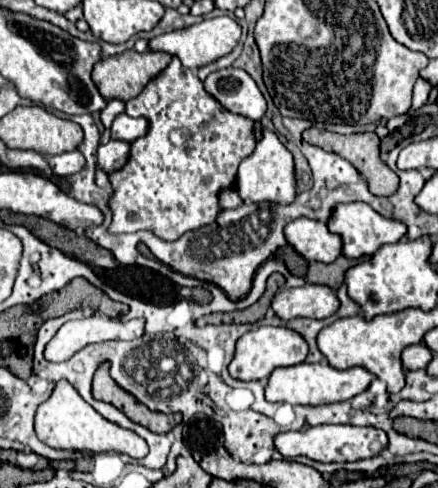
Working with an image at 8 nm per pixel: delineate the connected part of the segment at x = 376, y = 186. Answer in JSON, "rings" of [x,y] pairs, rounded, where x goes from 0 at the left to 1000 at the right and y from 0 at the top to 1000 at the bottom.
{"rings":[[[715,258],[715,262],[701,262],[692,270],[692,287],[705,291],[705,295],[715,295],[715,299],[728,299],[737,307],[756,307],[756,311],[792,324],[829,357],[829,365],[842,377],[842,389],[856,402],[893,402],[893,398],[906,393],[906,385],[911,385],[911,361],[879,332],[870,332],[870,324],[865,324],[865,279],[856,270],[824,270],[824,275],[783,279],[783,275],[728,266],[728,262]]]}

